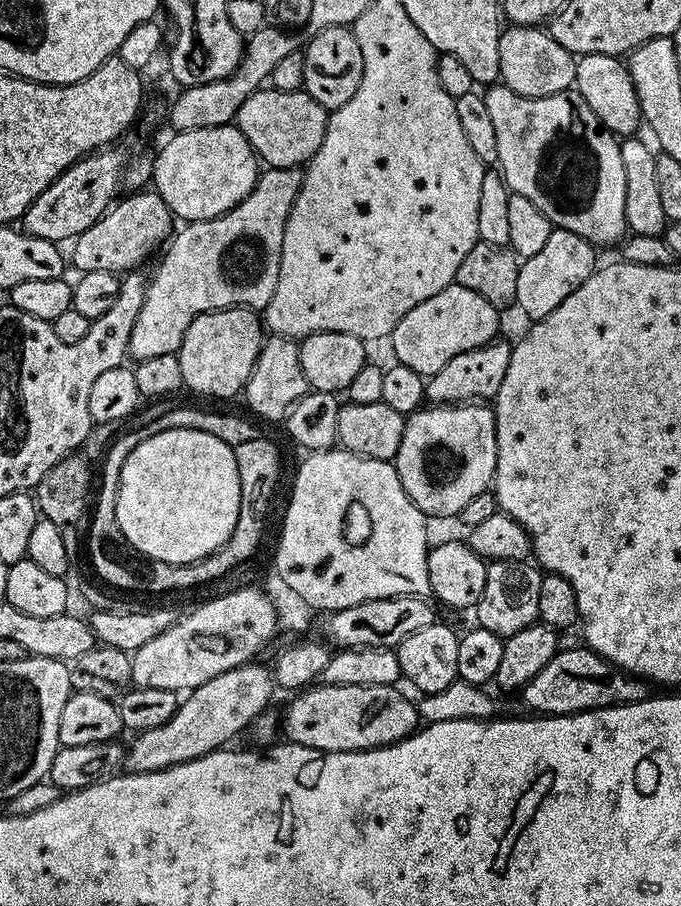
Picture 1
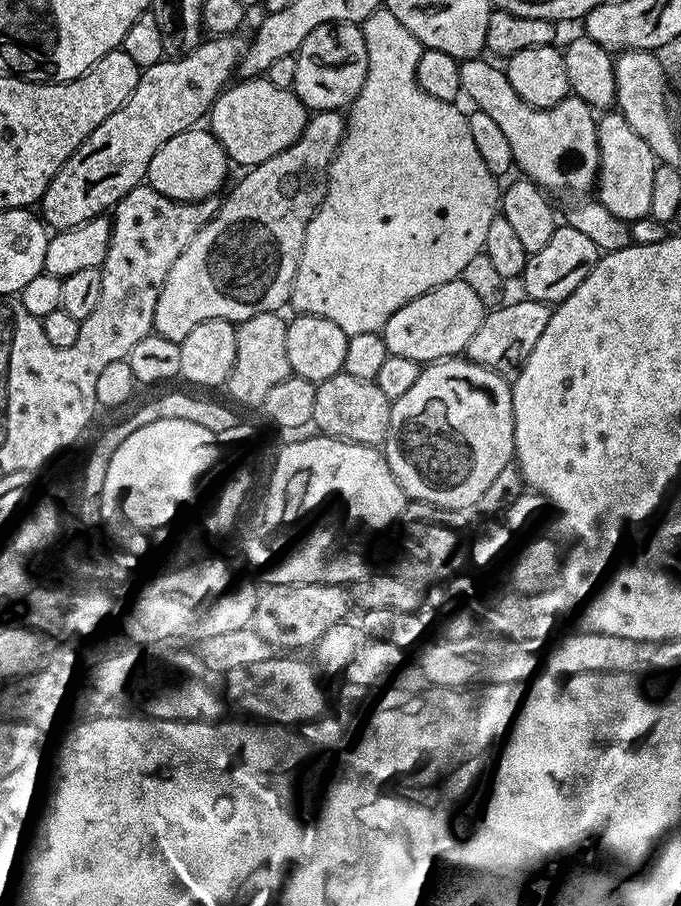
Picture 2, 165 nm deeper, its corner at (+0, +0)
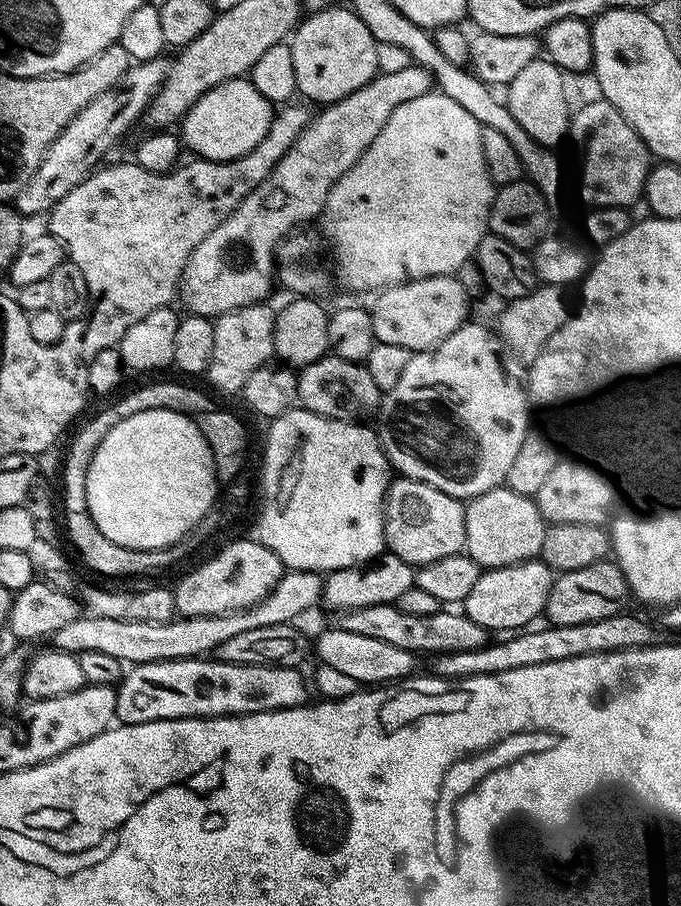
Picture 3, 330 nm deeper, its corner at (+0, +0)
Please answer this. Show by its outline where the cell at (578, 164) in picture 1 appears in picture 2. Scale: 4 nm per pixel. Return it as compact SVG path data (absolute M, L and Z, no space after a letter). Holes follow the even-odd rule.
M484 59L461 63L460 91L476 103L473 104L475 111L490 114L490 118L494 118L494 122L506 133L513 165L521 168L524 171L521 173L545 193L591 193L596 186L596 172L600 169L594 109L571 94L549 108L532 108L514 94L507 71L503 67L495 68L491 59Z

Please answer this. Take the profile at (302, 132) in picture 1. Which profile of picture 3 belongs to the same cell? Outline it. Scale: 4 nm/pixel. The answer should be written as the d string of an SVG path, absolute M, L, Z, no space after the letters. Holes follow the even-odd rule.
M251 79L227 80L202 94L198 102L185 114L183 143L202 160L233 160L258 146L270 130L274 115L272 101L266 99L252 85ZM188 143L188 144L187 144Z

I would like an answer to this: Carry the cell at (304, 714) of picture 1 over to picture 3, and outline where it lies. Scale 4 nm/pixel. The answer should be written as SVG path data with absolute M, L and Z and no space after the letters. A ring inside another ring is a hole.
M219 658L157 660L155 664L138 664L125 675L115 689L116 720L120 724L145 724L155 720L246 716L250 712L277 712L279 708L298 708L310 700L309 685L304 685L300 674L295 668L226 664Z

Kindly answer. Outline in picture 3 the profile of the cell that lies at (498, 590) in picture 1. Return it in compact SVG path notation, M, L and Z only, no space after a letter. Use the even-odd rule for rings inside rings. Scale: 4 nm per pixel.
M497 486L481 496L471 497L464 509L464 517L466 552L481 569L505 568L539 557L546 521L542 518L533 497L514 494L514 490L507 486Z

